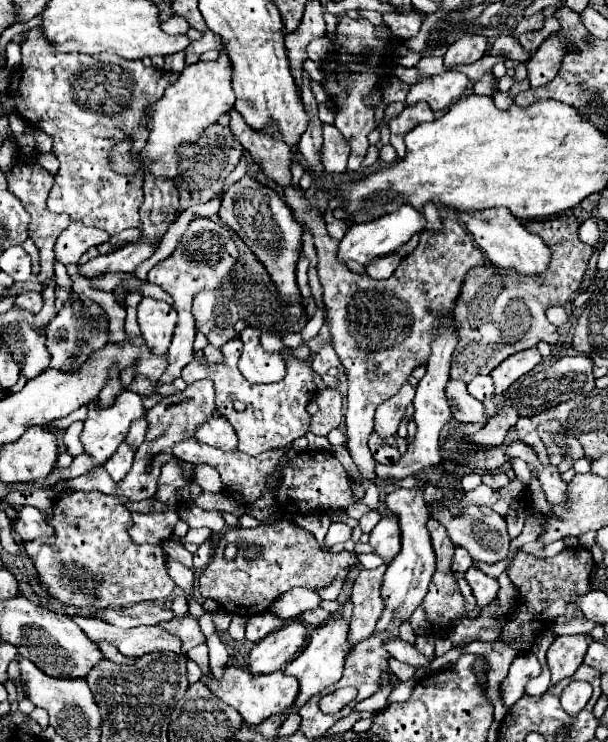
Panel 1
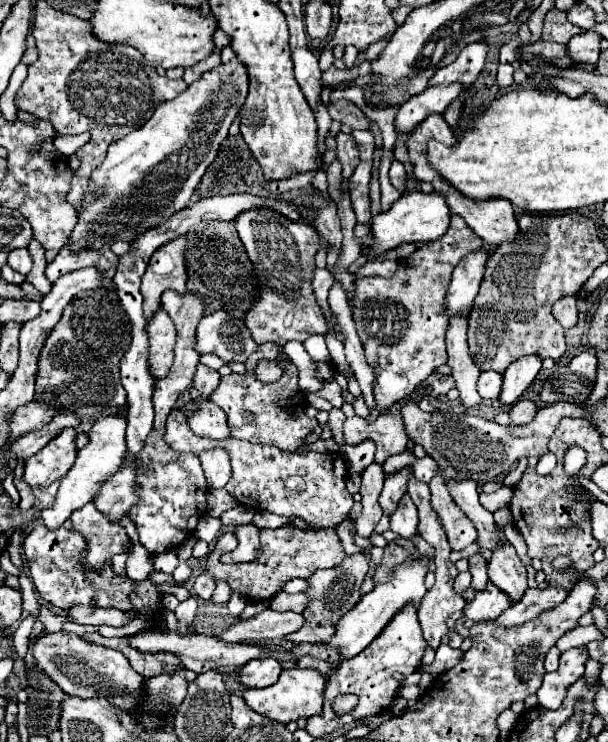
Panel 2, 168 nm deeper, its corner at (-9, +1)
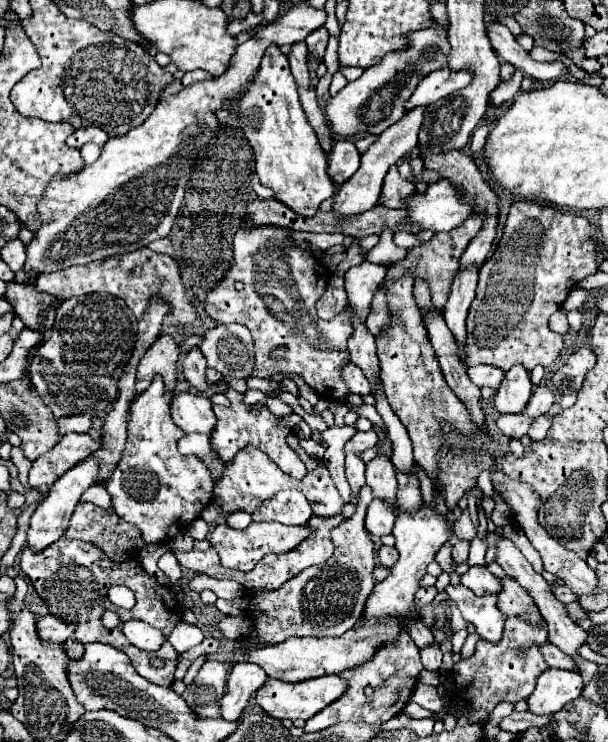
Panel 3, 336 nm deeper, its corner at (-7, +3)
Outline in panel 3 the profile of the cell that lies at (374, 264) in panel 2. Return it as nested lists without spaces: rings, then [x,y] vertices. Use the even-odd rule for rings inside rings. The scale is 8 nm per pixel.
[[[362,262],[358,266],[352,266],[346,276],[346,294],[348,294],[348,304],[356,312],[360,320],[366,320],[366,316],[372,310],[372,298],[380,284],[386,278],[386,268],[382,264],[372,264],[372,262]]]

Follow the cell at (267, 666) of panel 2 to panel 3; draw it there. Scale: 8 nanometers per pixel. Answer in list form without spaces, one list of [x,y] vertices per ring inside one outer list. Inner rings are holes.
[[[236,664],[230,672],[228,690],[220,702],[220,716],[224,720],[238,720],[250,702],[250,696],[268,680],[258,664]]]

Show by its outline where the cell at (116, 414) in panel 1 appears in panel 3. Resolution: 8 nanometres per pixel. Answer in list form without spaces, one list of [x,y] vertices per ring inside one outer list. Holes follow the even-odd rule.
[[[90,456],[86,462],[74,466],[74,470],[68,470],[62,478],[58,478],[58,482],[52,484],[50,494],[38,504],[38,508],[34,510],[32,518],[30,518],[30,528],[28,528],[28,536],[26,536],[26,546],[32,552],[42,552],[44,548],[48,548],[50,544],[54,544],[58,538],[64,536],[68,520],[74,512],[74,506],[80,502],[80,496],[86,488],[90,488],[94,484],[94,474],[98,474],[98,466],[94,462],[94,456]]]

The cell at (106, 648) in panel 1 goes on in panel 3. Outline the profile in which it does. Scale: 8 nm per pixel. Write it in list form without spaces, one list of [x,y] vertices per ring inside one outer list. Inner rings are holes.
[[[60,538],[58,542],[54,542],[54,546],[48,546],[42,554],[30,554],[30,550],[24,548],[22,556],[20,556],[20,568],[30,578],[38,596],[46,602],[50,614],[62,618],[64,622],[76,624],[78,632],[74,632],[64,642],[64,650],[70,660],[78,660],[84,652],[84,644],[88,644],[88,642],[110,644],[110,646],[122,650],[132,662],[136,662],[134,666],[140,676],[144,676],[146,680],[150,680],[152,684],[158,684],[158,686],[172,686],[174,670],[178,664],[178,654],[172,648],[172,644],[164,642],[164,646],[158,652],[142,652],[142,650],[134,648],[122,632],[124,622],[142,620],[142,622],[152,624],[154,628],[158,628],[168,638],[170,632],[174,630],[174,626],[178,622],[182,622],[182,616],[184,616],[182,604],[176,600],[176,594],[172,592],[172,588],[166,588],[156,578],[152,578],[146,570],[142,570],[138,560],[122,562],[122,566],[114,566],[110,562],[110,558],[96,546],[90,546],[88,542]],[[114,584],[122,584],[122,586],[128,586],[130,590],[136,590],[136,606],[132,610],[122,610],[106,598],[110,586],[114,586]],[[104,610],[114,610],[120,614],[120,624],[116,628],[108,630],[102,626]],[[152,658],[162,658],[164,666],[154,668]]]

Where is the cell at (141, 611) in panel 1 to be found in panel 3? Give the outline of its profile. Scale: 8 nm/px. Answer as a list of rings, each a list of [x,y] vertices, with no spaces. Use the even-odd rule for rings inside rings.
[[[48,614],[48,616],[36,620],[36,630],[38,630],[38,636],[44,642],[48,642],[48,644],[60,644],[60,642],[66,642],[68,636],[74,632],[74,624],[60,622],[60,618]]]

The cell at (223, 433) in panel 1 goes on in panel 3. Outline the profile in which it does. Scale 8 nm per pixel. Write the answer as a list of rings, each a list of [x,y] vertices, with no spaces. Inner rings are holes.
[[[190,392],[174,394],[170,402],[172,420],[184,432],[210,434],[216,426],[216,416],[212,412],[212,402],[206,396],[196,396]]]

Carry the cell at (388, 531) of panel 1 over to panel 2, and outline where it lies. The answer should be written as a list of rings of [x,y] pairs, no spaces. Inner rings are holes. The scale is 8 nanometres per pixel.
[[[406,494],[400,500],[394,514],[390,516],[390,530],[402,538],[412,538],[416,534],[416,526],[418,526],[418,510],[412,504],[410,496]]]

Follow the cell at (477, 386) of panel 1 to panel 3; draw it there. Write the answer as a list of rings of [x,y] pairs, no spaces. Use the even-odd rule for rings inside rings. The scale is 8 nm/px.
[[[474,366],[468,368],[468,376],[476,386],[490,386],[490,388],[498,388],[500,382],[504,380],[504,372],[500,368],[494,366]]]

